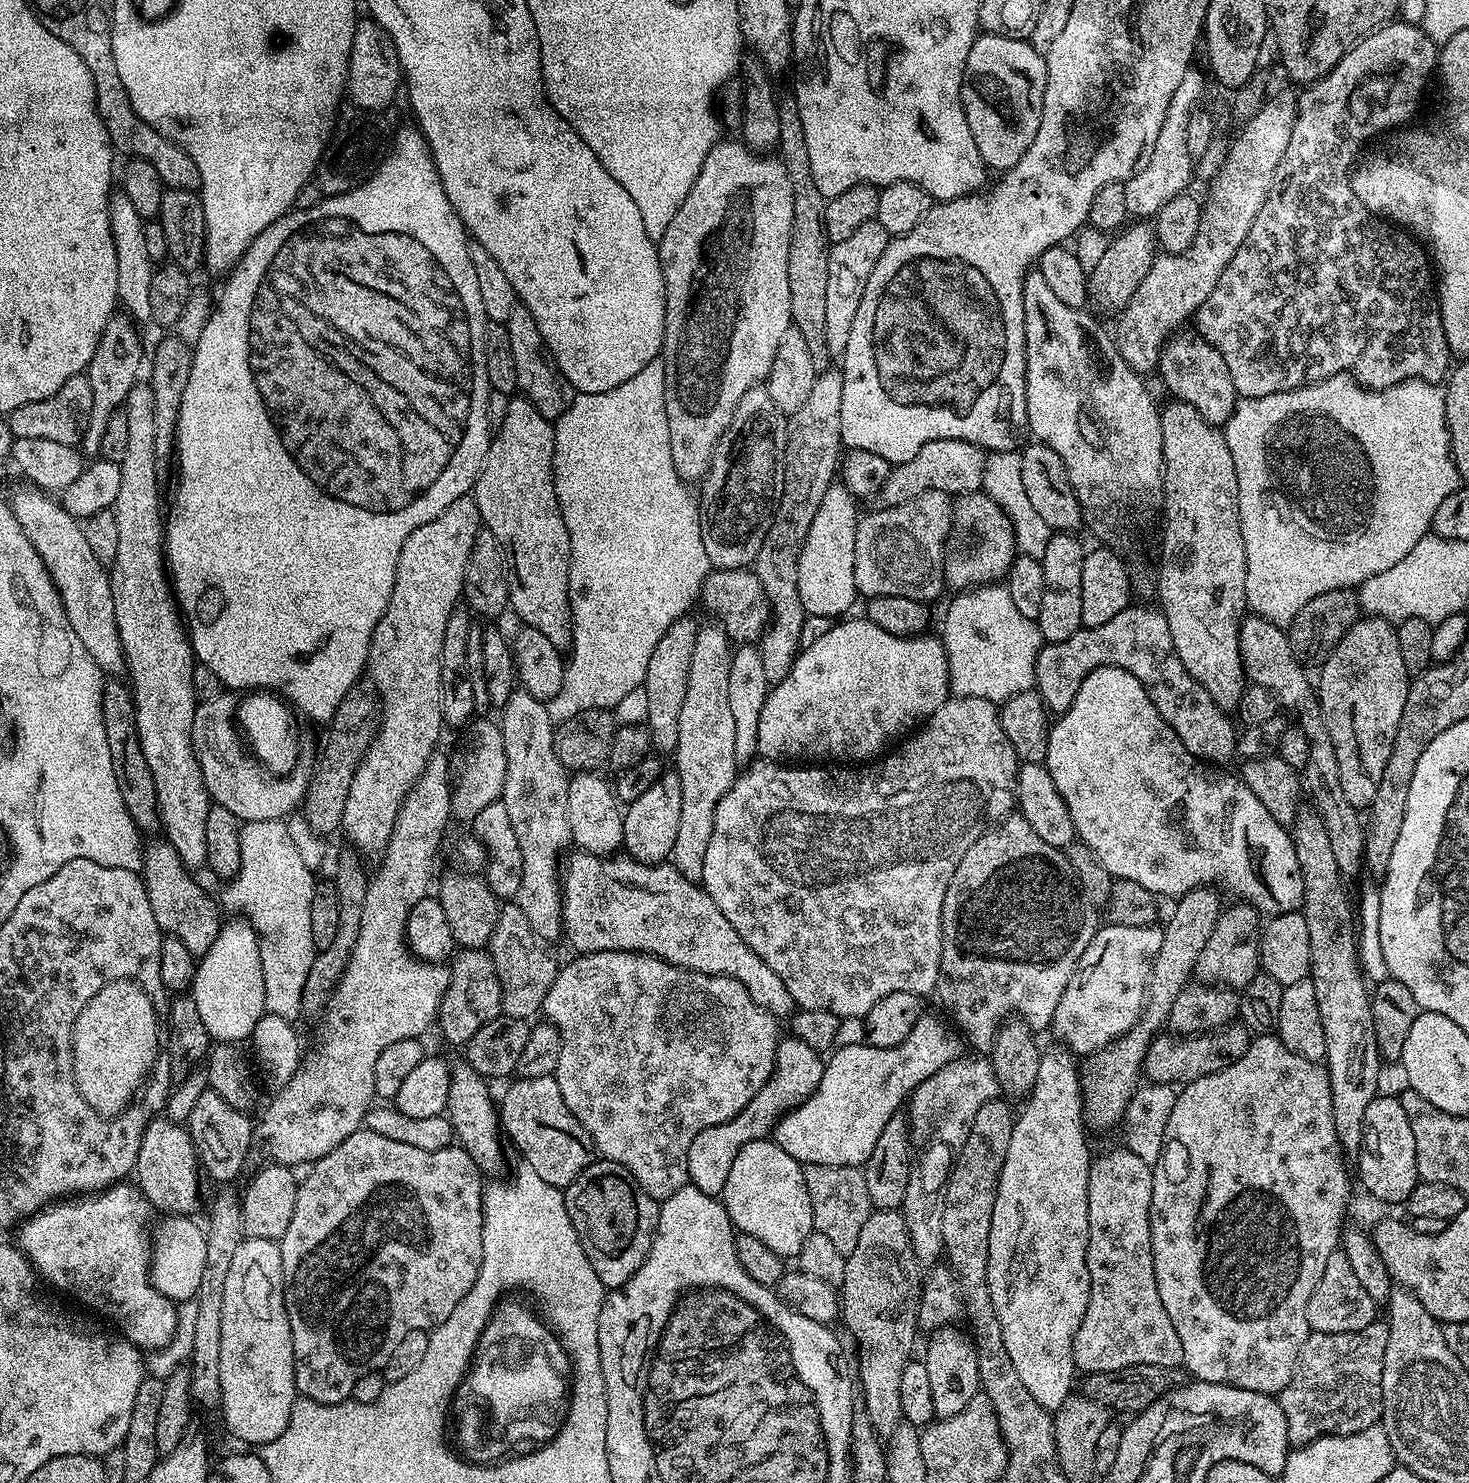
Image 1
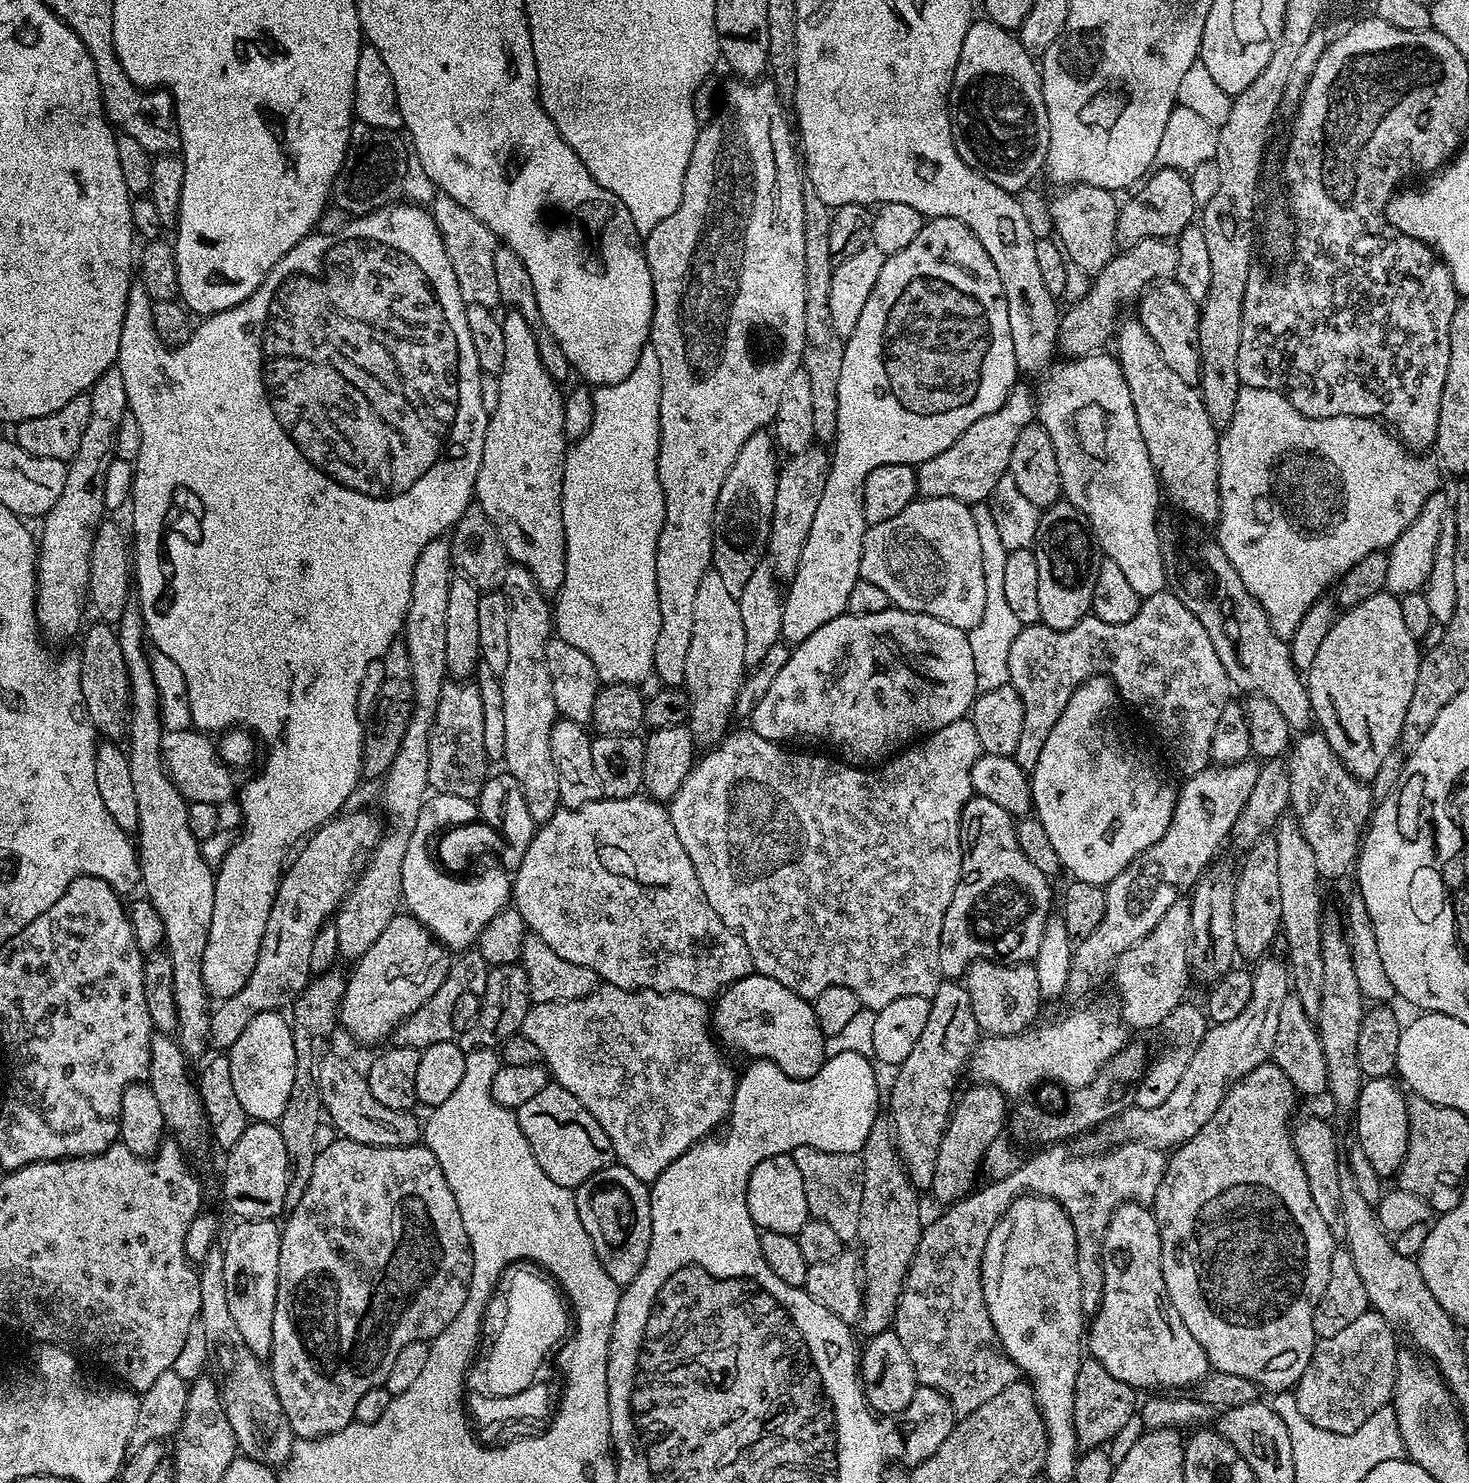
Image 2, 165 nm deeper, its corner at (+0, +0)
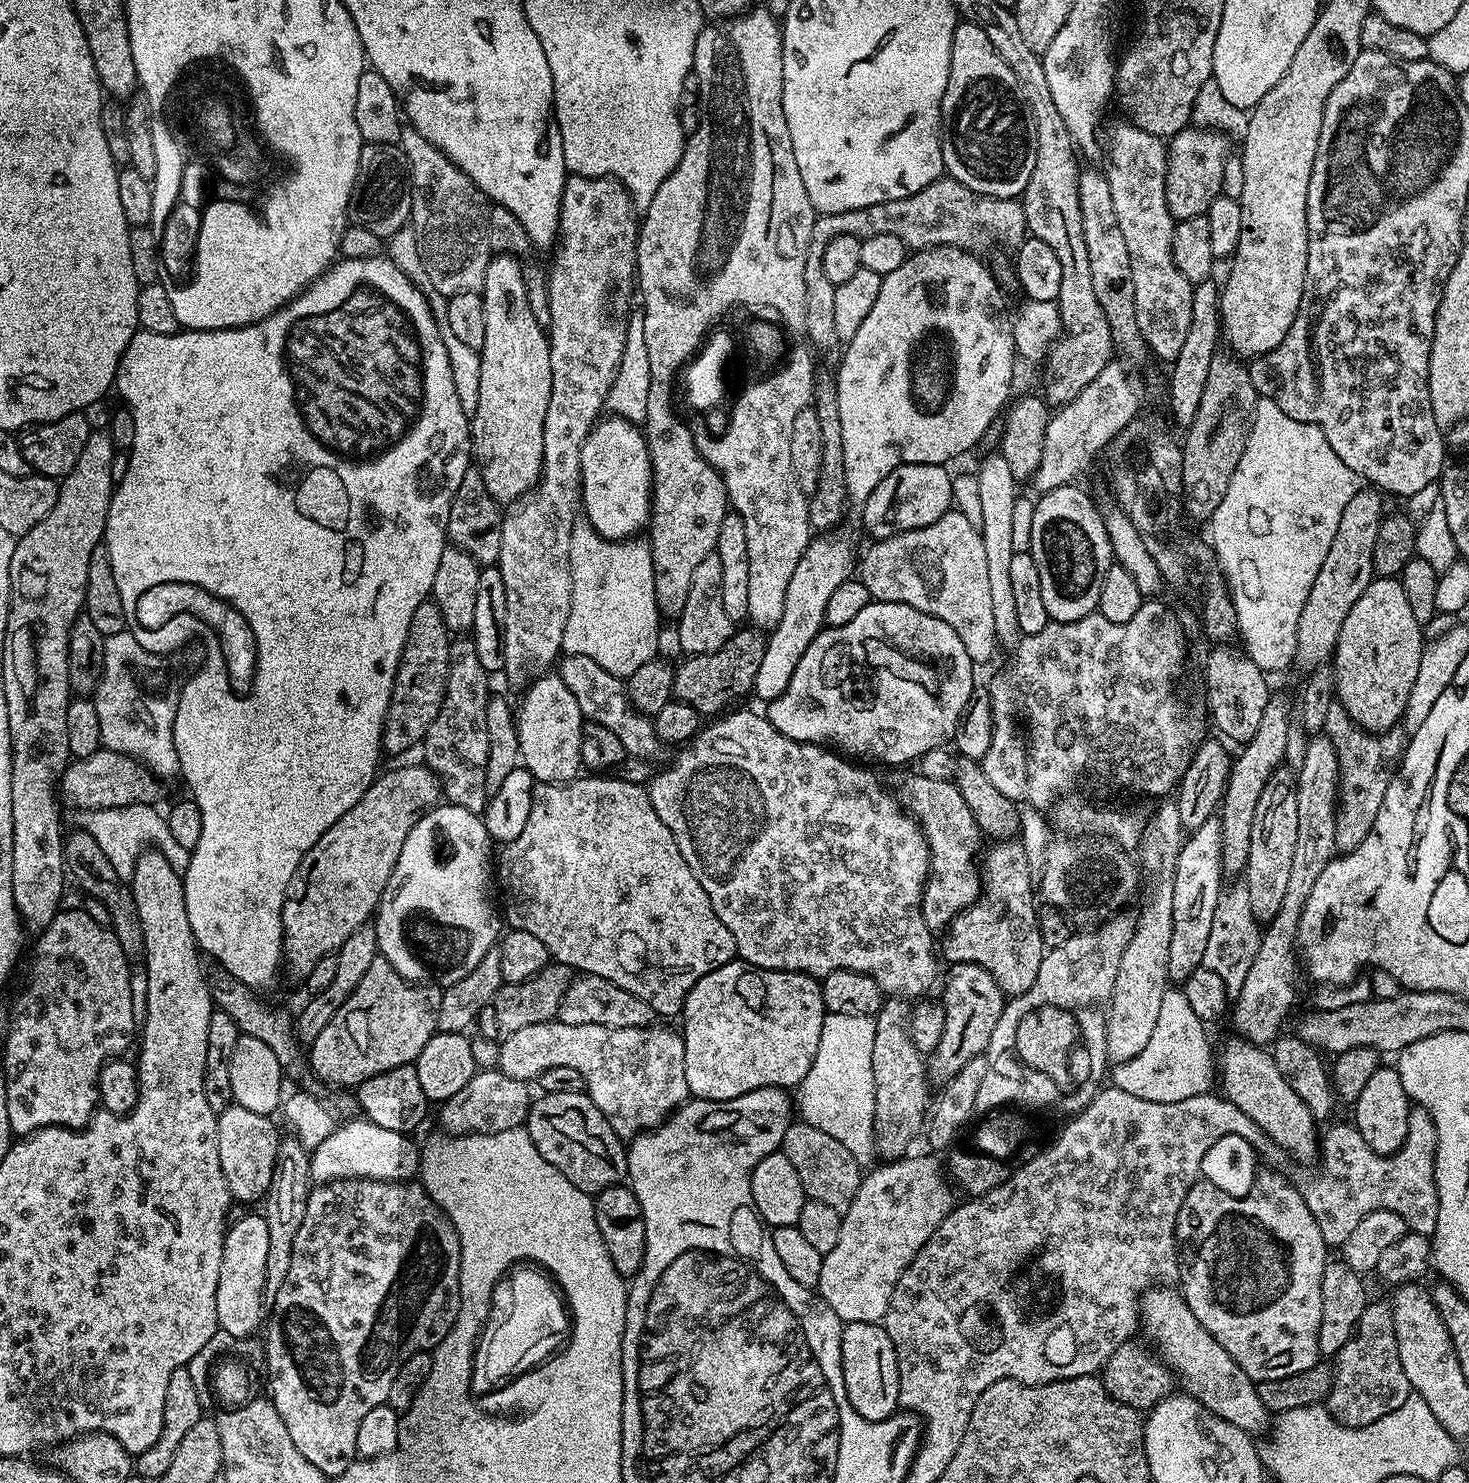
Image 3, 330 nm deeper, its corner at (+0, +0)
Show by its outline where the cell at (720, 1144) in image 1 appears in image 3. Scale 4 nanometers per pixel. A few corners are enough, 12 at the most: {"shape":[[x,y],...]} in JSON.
{"shape":[[739,958],[684,1003],[697,1100],[795,1089],[826,1009],[807,972]]}

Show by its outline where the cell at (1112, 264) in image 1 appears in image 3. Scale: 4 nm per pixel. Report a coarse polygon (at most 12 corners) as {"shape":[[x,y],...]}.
{"shape":[[1189,126],[1166,144],[1166,206],[1179,222],[1221,195],[1229,137]]}

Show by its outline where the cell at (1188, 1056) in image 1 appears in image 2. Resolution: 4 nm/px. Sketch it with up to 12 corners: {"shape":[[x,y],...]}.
{"shape":[[1129,1042],[1068,1105],[1009,1109],[1013,1143],[1056,1146],[1134,1104],[1150,1055]]}

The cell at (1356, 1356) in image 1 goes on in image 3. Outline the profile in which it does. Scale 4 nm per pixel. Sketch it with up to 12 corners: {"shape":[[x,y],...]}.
{"shape":[[1370,1302],[1334,1358],[1328,1413],[1361,1428],[1413,1390],[1392,1305]]}

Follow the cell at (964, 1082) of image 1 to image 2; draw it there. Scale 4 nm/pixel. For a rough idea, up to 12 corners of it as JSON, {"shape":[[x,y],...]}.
{"shape":[[1113,1005],[1053,1028],[985,1035],[975,1083],[1008,1098],[1086,1086],[1129,1043]]}

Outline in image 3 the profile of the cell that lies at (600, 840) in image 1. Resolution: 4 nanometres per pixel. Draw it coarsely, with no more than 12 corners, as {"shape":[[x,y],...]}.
{"shape":[[560,675],[531,681],[520,764],[541,784],[582,772],[586,721]]}

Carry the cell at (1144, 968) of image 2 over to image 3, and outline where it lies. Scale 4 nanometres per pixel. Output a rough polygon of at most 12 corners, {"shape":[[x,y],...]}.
{"shape":[[1219,819],[1191,829],[1172,874],[1168,979],[1201,967],[1222,893]]}

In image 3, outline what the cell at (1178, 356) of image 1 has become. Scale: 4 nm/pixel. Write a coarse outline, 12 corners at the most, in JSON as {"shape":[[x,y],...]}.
{"shape":[[1123,122],[1110,194],[1147,351],[1170,362],[1193,284],[1172,257],[1165,141]]}

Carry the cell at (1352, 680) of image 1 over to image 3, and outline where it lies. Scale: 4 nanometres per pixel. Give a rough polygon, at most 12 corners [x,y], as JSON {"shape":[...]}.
{"shape":[[1373,579],[1342,622],[1336,700],[1403,721],[1426,643],[1406,590]]}

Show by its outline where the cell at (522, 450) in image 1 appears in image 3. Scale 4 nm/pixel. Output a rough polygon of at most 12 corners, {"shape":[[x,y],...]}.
{"shape":[[521,261],[486,266],[472,451],[502,506],[532,491],[550,406]]}

